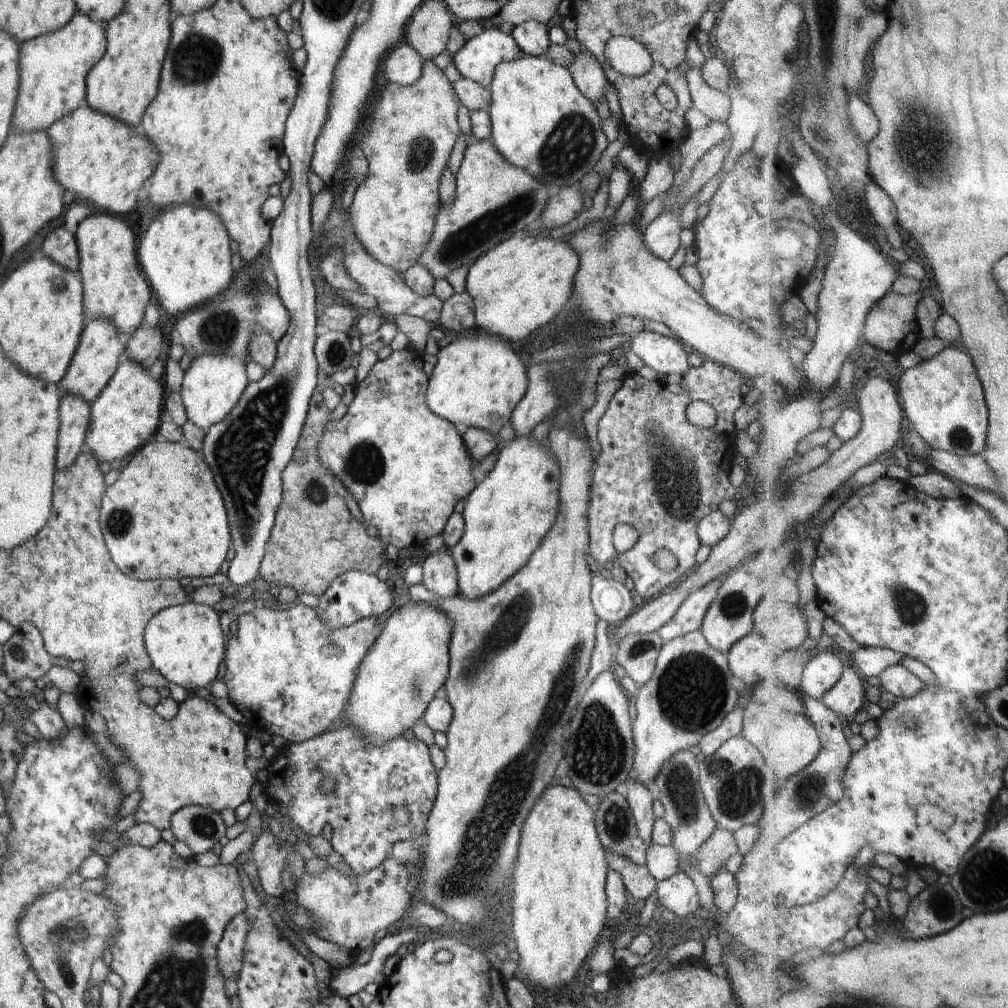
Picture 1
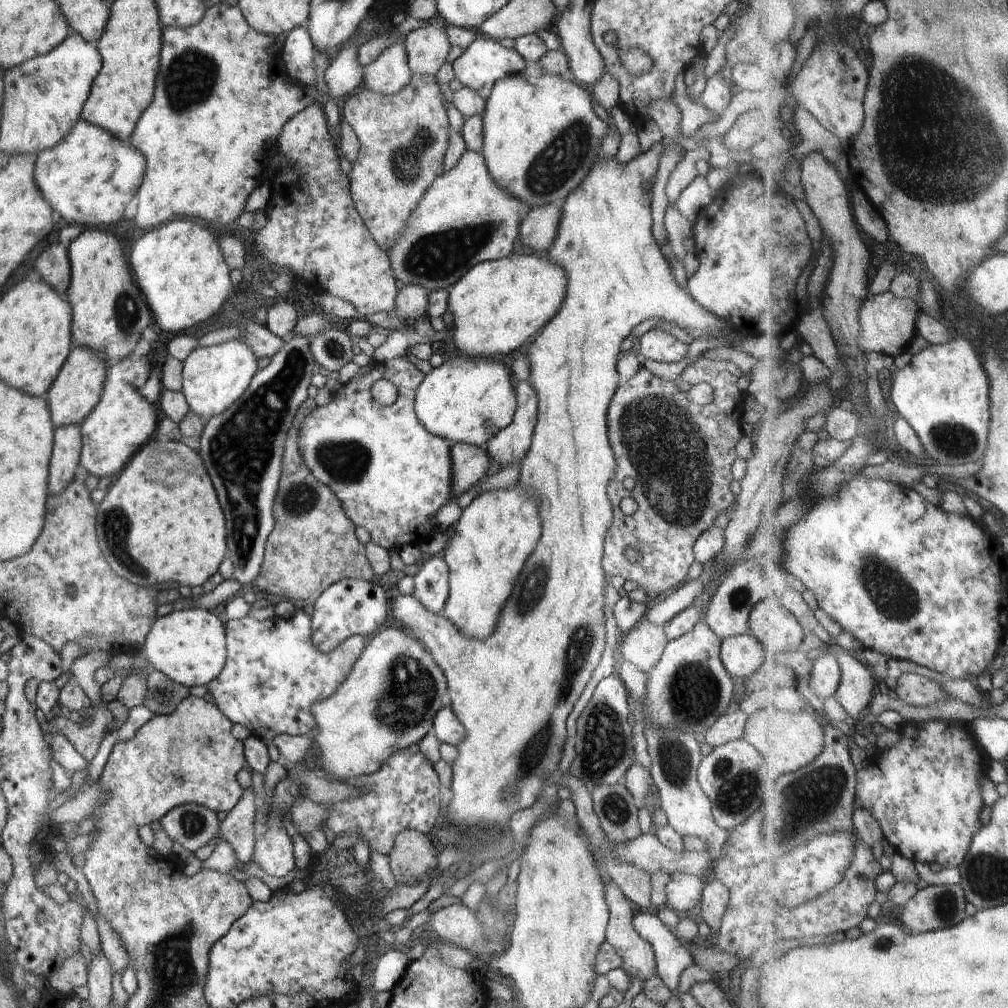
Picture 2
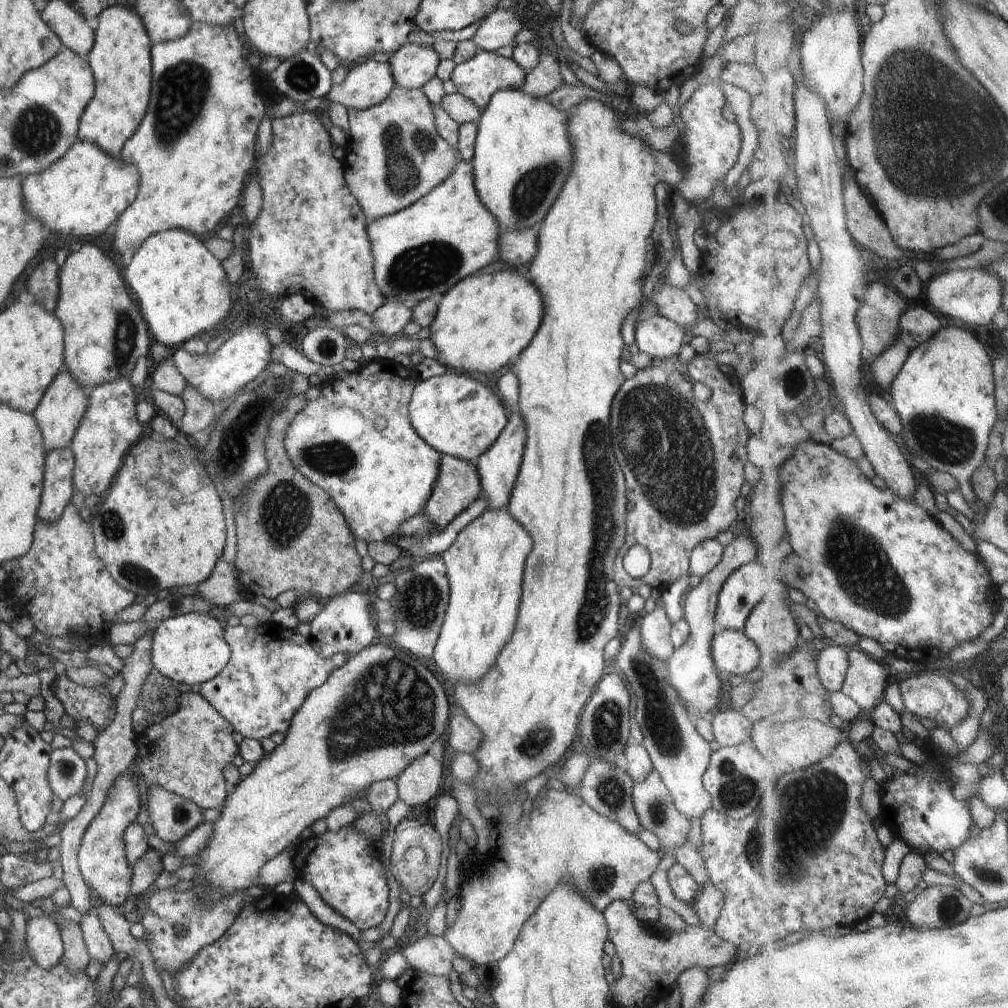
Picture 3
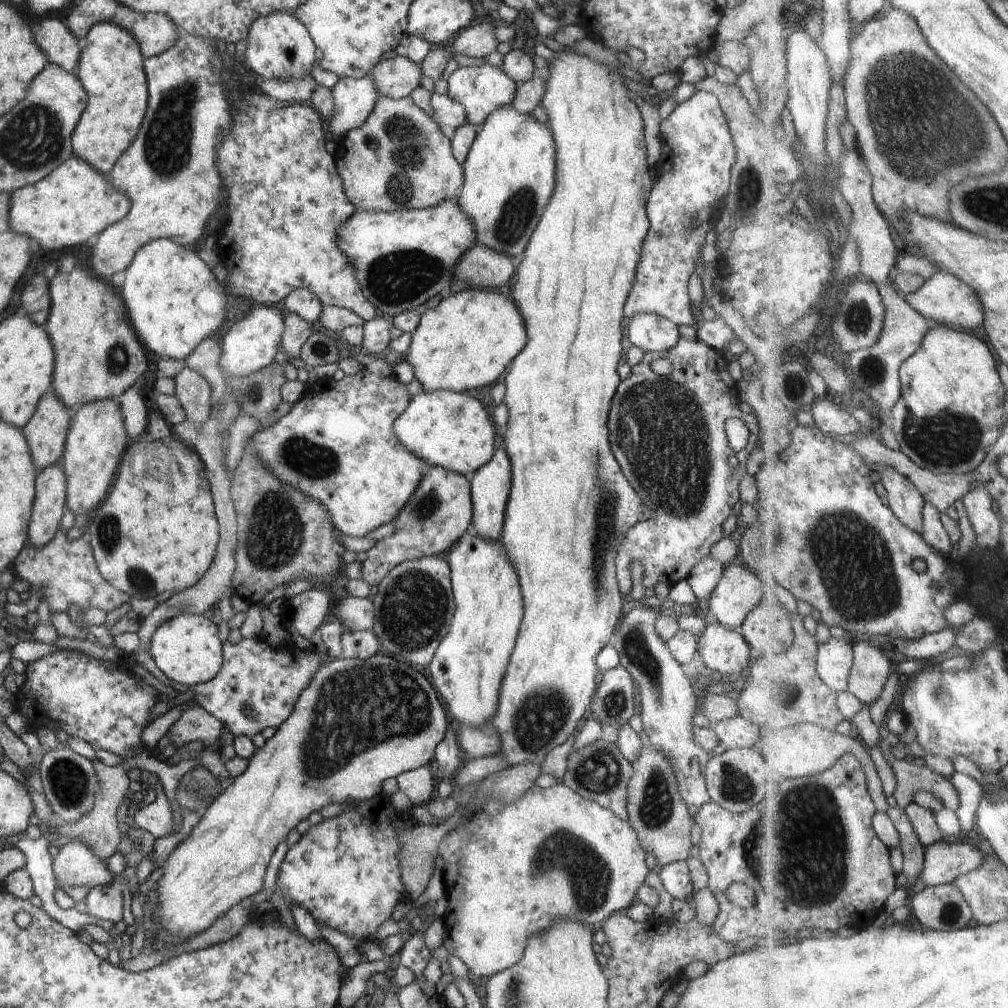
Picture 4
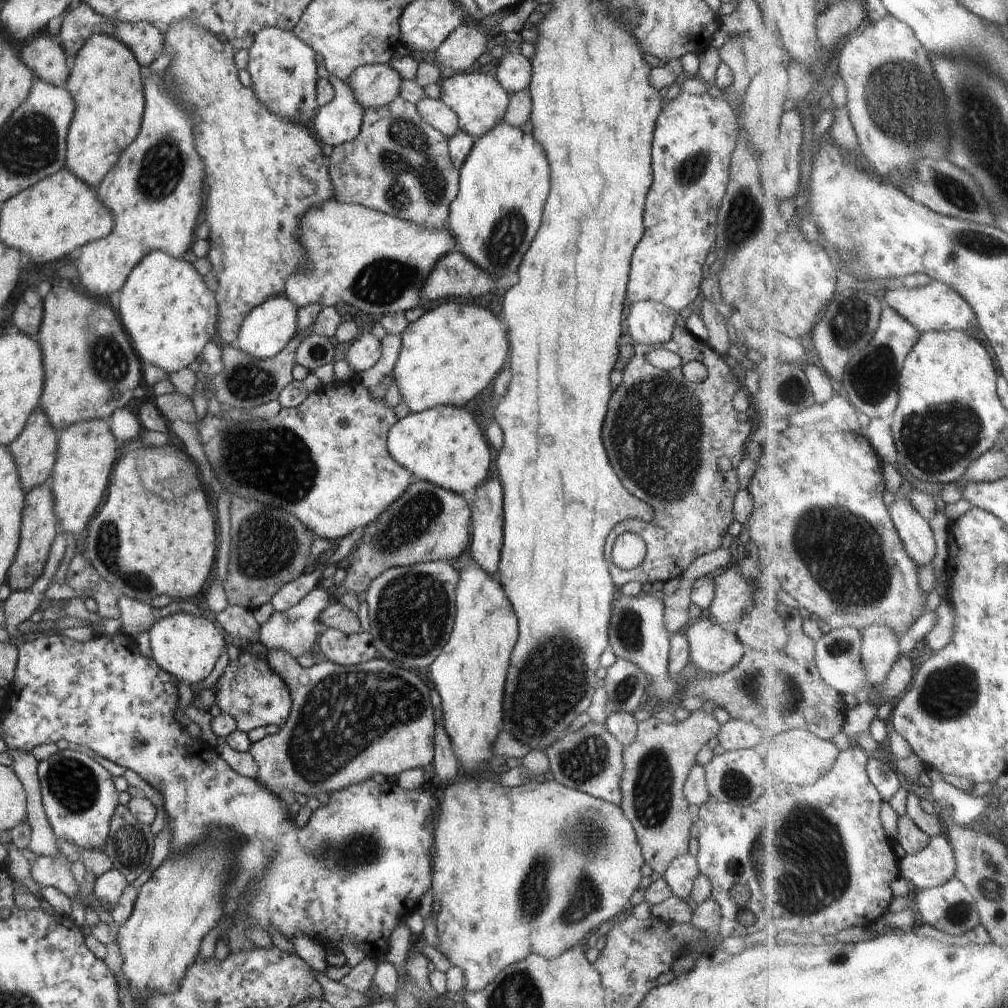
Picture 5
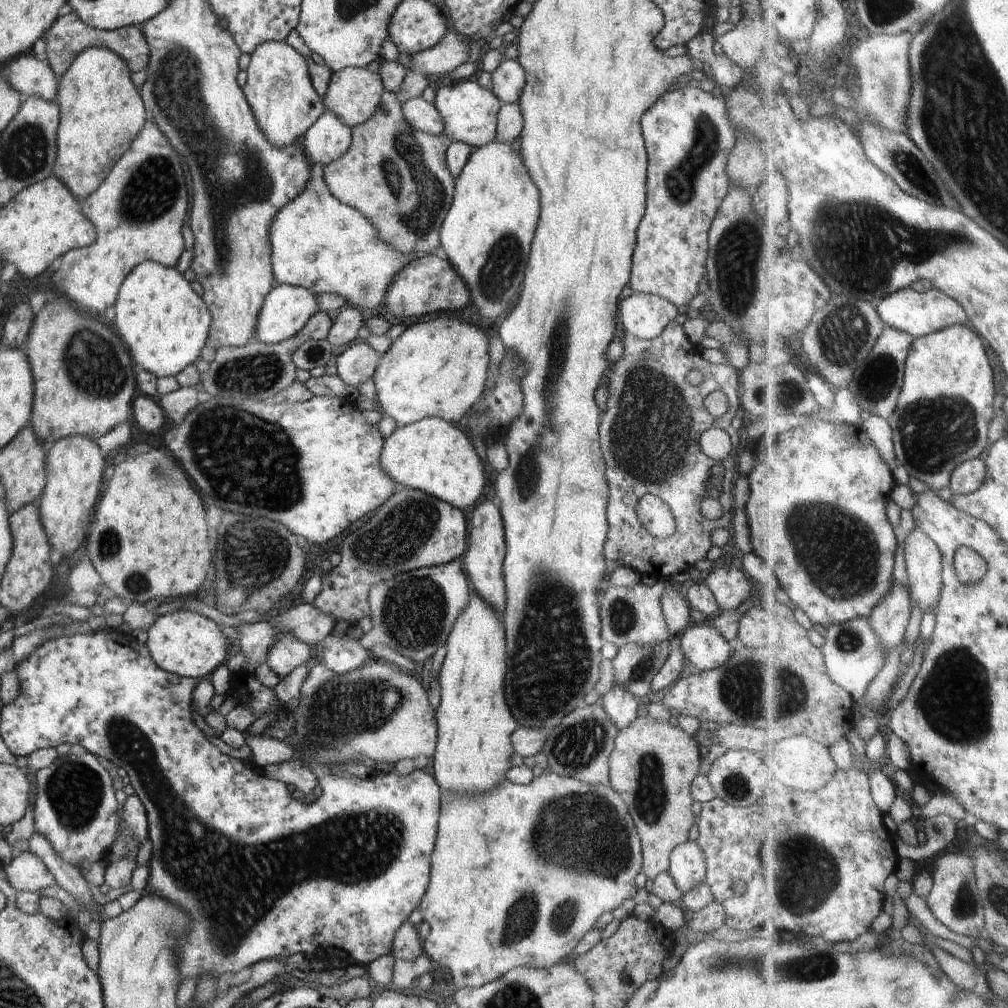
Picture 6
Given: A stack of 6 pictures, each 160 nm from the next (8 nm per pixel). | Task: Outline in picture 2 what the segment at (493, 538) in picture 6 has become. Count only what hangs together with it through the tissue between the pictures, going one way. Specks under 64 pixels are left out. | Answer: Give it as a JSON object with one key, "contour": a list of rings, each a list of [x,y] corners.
{"contour":[[[528,380],[516,382],[515,397],[517,405],[512,422],[484,445],[490,462],[494,460],[498,464],[498,472],[504,466],[521,462],[531,447],[536,424],[537,397]]]}

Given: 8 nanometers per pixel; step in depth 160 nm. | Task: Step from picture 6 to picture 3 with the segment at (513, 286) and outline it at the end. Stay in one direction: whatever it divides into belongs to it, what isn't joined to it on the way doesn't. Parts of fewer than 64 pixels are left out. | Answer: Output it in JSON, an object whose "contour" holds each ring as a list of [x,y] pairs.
{"contour":[[[503,90],[493,94],[490,102],[481,112],[481,117],[477,122],[477,135],[475,138],[474,154],[471,160],[473,166],[474,188],[478,193],[480,202],[490,211],[490,214],[497,220],[500,232],[523,231],[530,227],[540,226],[541,222],[548,214],[550,207],[557,199],[560,189],[563,187],[565,180],[568,178],[572,163],[573,149],[567,135],[567,122],[569,114],[559,112],[554,106],[547,102],[546,97],[531,97],[524,94],[521,90]]]}

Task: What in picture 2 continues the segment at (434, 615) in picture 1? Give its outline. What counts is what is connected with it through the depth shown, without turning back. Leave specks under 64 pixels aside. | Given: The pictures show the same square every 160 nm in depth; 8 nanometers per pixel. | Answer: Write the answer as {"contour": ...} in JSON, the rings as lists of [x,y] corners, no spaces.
{"contour":[[[383,627],[383,629],[380,629],[380,632],[376,633],[374,638],[368,639],[360,658],[356,660],[352,670],[346,675],[342,684],[329,697],[313,702],[311,713],[315,720],[316,736],[313,739],[314,745],[308,750],[308,754],[306,754],[302,764],[308,766],[308,760],[315,756],[315,763],[313,766],[308,766],[308,768],[316,770],[316,774],[327,781],[353,782],[363,776],[374,774],[396,751],[407,750],[411,744],[418,744],[429,733],[429,730],[433,728],[434,715],[442,708],[441,696],[446,694],[446,690],[447,680],[445,674],[422,642],[404,628]]]}

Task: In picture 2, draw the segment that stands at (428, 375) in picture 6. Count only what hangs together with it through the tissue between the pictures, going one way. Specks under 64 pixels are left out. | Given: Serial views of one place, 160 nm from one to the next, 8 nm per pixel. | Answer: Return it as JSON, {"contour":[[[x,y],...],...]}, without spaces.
{"contour":[[[512,252],[497,261],[473,266],[463,278],[448,289],[452,312],[452,340],[461,354],[468,357],[494,357],[512,354],[532,334],[536,334],[560,308],[566,292],[565,270],[544,256]]]}

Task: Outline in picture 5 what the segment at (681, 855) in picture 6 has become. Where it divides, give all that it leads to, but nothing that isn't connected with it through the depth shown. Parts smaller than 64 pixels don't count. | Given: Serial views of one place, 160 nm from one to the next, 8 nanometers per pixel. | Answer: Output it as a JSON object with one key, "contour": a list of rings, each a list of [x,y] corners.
{"contour":[[[684,854],[674,858],[664,874],[664,882],[673,895],[685,899],[692,893],[694,878],[701,874],[695,856]]]}

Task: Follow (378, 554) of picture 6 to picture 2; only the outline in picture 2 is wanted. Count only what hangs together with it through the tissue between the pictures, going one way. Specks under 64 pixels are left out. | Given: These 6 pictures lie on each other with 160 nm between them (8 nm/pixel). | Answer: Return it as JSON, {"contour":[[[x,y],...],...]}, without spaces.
{"contour":[[[454,443],[450,447],[451,458],[451,496],[458,498],[478,480],[490,472],[490,458],[484,447],[464,443]]]}

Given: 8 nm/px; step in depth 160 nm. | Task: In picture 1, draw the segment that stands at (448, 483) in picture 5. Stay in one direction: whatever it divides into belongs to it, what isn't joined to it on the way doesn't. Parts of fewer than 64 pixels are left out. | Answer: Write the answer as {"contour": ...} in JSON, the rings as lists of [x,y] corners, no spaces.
{"contour":[[[481,329],[478,331],[474,336],[462,336],[456,342],[441,345],[425,399],[432,414],[454,426],[461,424],[498,435],[502,424],[509,422],[516,405],[526,394],[527,365],[512,350],[512,342]]]}

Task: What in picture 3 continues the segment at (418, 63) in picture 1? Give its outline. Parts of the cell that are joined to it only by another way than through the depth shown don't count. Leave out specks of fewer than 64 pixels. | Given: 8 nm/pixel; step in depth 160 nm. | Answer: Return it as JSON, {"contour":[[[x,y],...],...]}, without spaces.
{"contour":[[[368,59],[350,69],[344,82],[332,85],[327,98],[348,110],[366,110],[384,102],[394,87],[390,63]]]}

